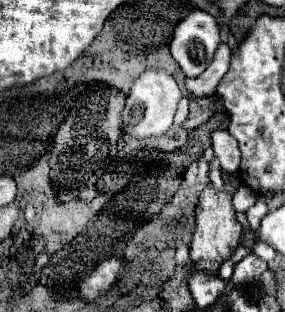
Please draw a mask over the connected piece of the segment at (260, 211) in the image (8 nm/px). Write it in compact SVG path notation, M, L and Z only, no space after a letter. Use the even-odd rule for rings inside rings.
M262 198L246 212L246 218L248 218L248 224L250 224L250 228L256 232L258 230L258 226L260 226L260 220L264 218L268 214L268 208L266 208L266 204L262 202Z

